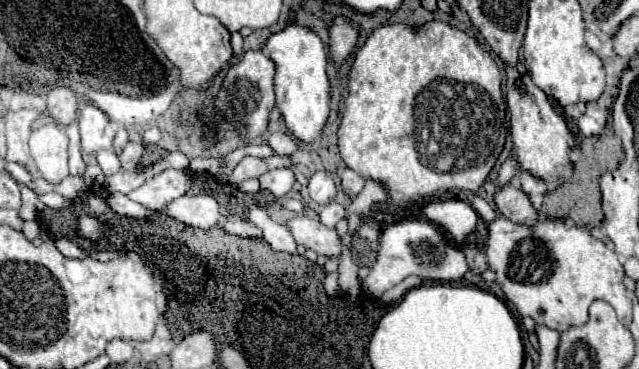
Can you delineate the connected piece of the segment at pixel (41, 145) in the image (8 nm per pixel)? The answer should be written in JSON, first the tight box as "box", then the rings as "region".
{"box":[30,125,68,183],"region":[[[46,125],[32,133],[30,153],[42,177],[60,183],[68,177],[68,135],[58,125]]]}

